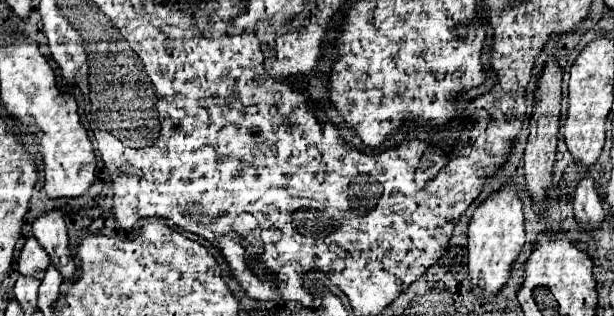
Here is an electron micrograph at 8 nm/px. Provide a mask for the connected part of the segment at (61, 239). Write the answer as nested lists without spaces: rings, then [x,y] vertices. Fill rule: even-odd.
[[[52,210],[32,224],[34,238],[48,252],[50,262],[62,274],[62,278],[72,278],[76,272],[76,264],[72,262],[72,254],[68,248],[68,232],[60,210]]]

